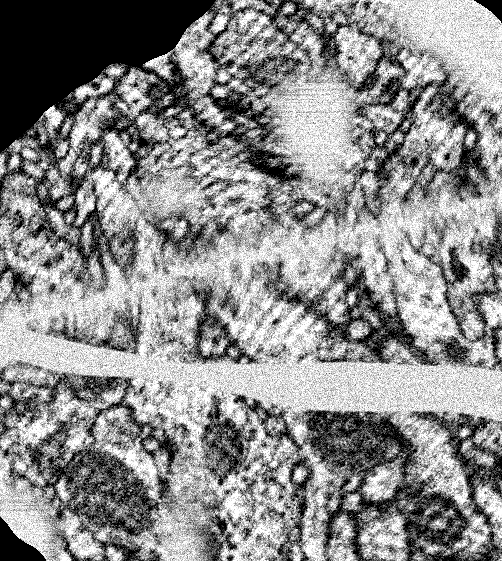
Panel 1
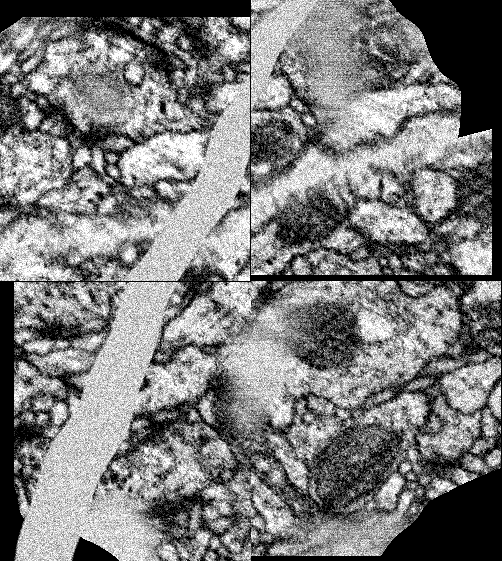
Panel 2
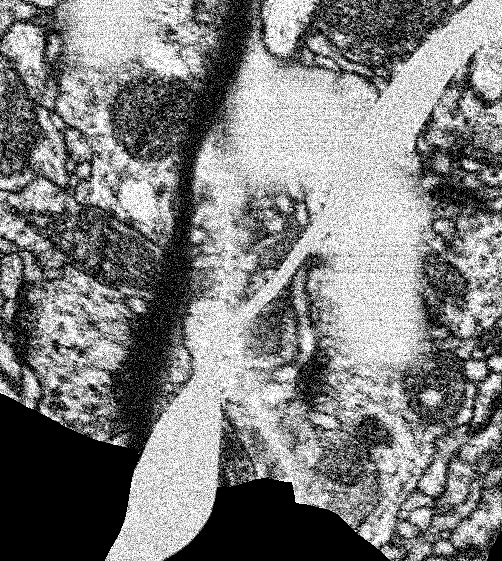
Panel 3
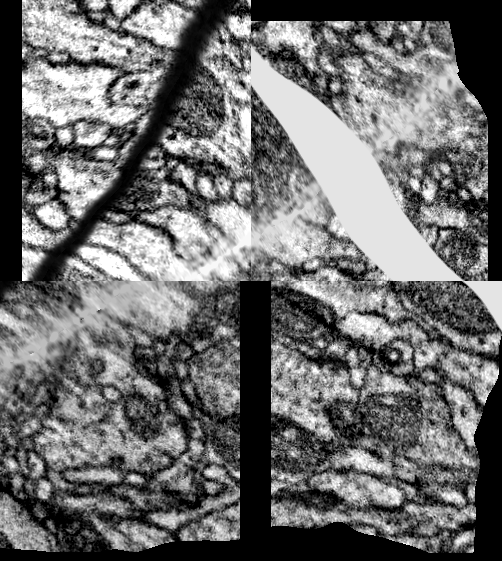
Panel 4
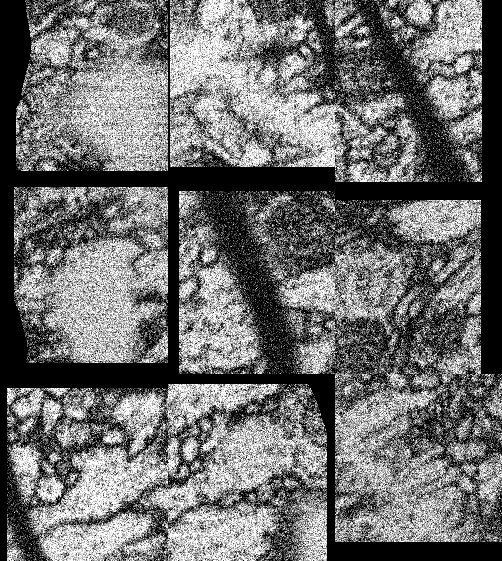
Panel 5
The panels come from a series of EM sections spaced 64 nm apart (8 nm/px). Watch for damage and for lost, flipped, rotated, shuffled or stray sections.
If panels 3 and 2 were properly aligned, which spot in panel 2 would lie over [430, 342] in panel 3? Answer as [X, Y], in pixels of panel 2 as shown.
[32, 112]

